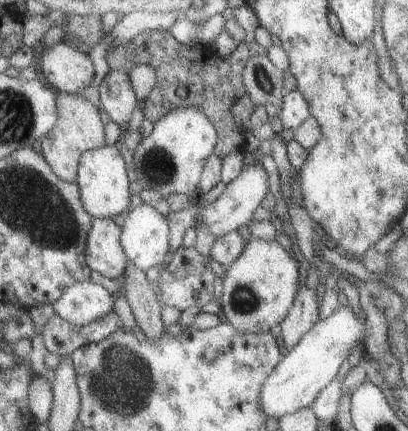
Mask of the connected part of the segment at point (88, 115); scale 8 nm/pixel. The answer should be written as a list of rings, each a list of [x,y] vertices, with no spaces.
[[[60,92],[57,99],[58,119],[56,126],[41,139],[42,154],[52,170],[66,182],[77,181],[82,155],[89,150],[105,146],[105,123],[101,119],[99,106],[79,95]]]

